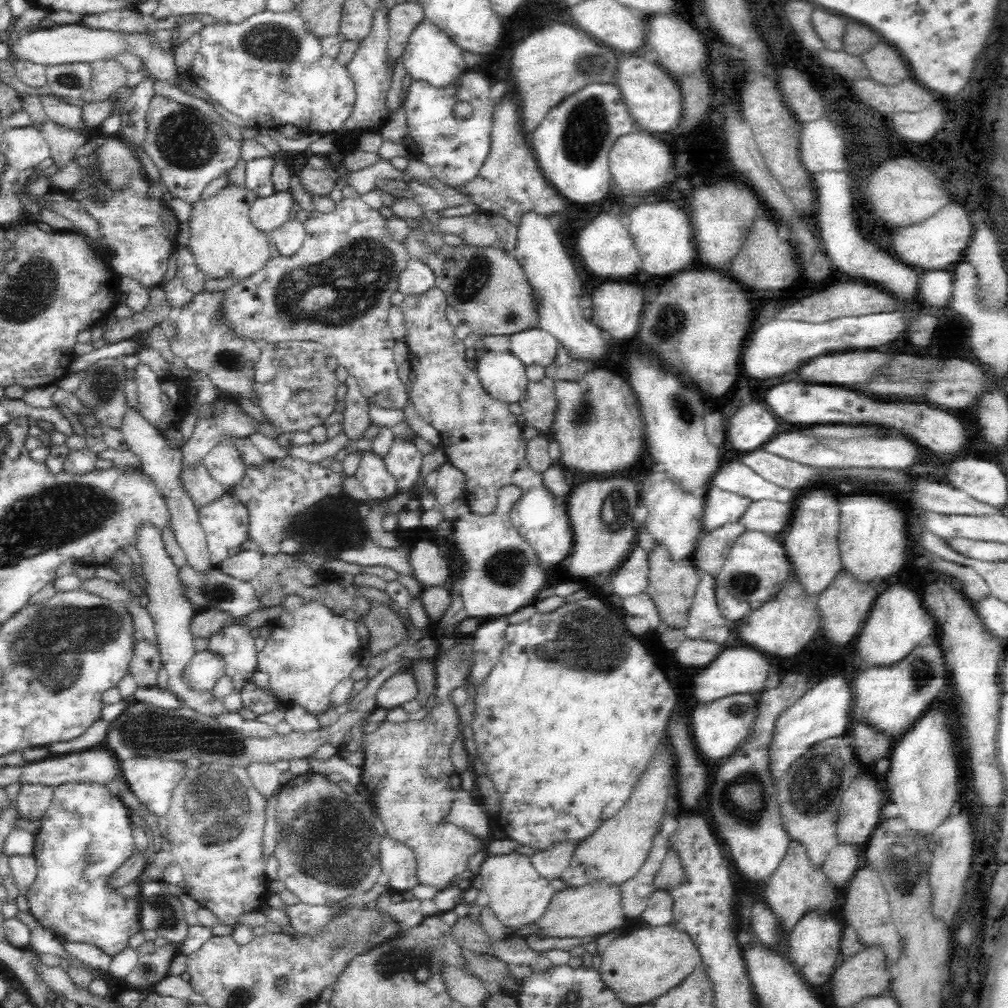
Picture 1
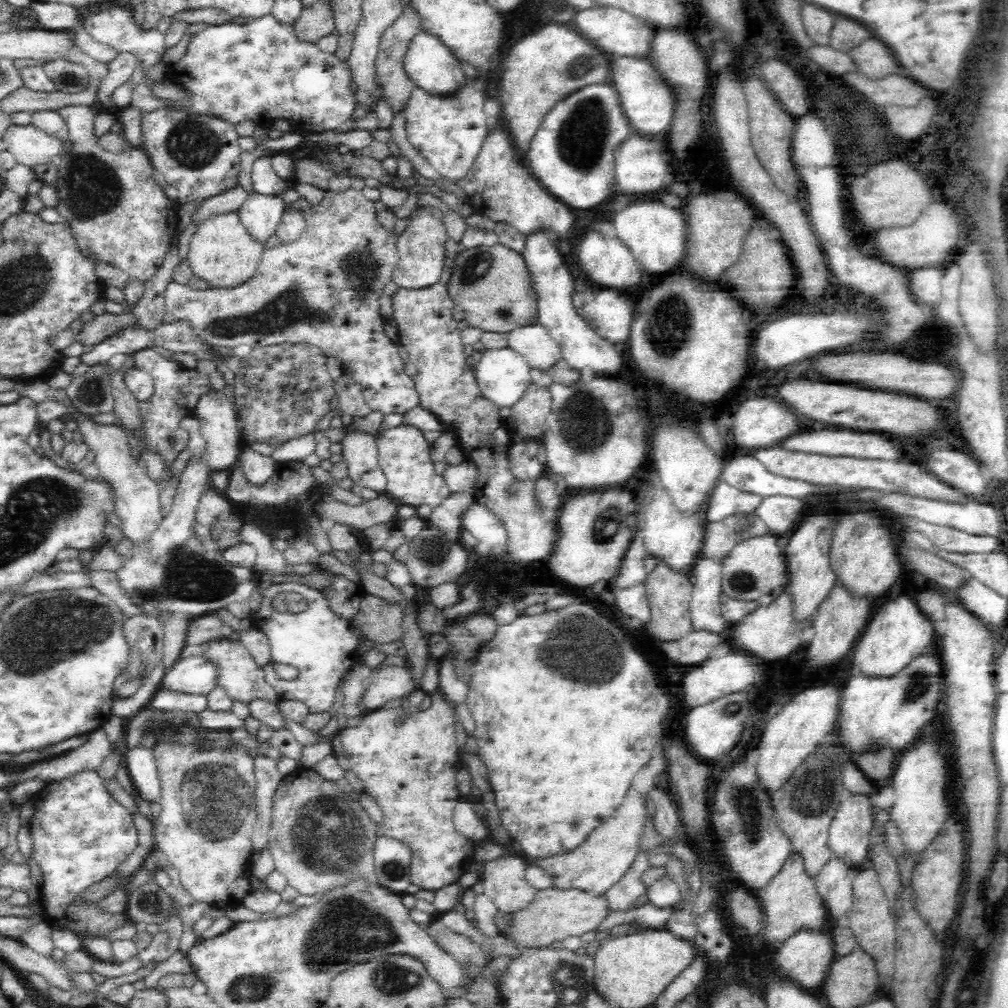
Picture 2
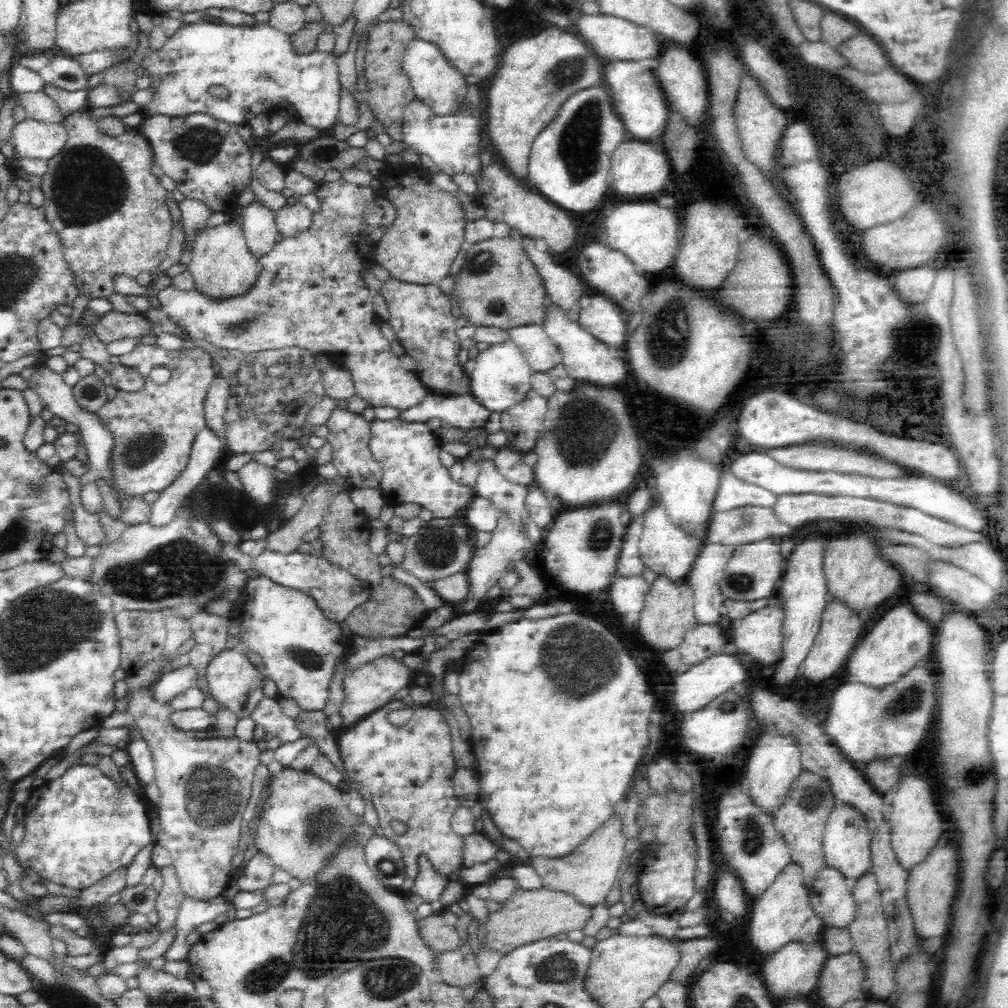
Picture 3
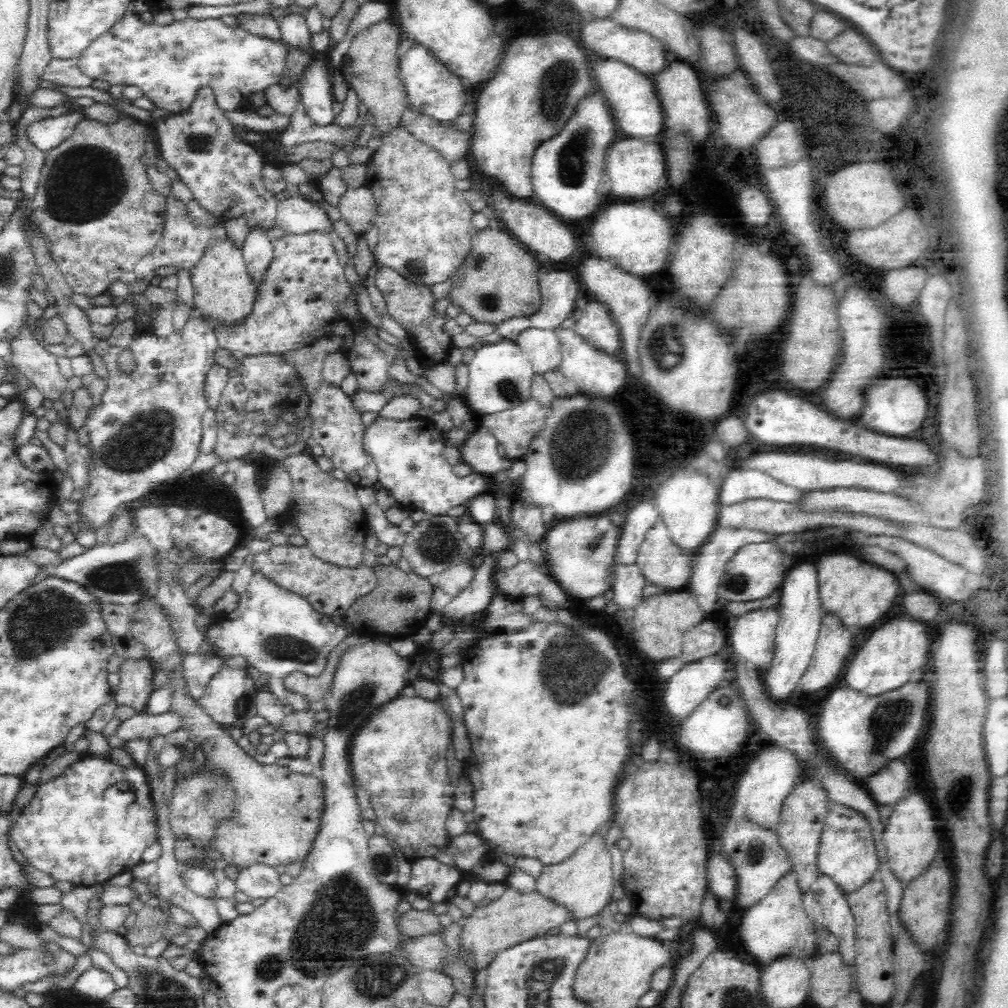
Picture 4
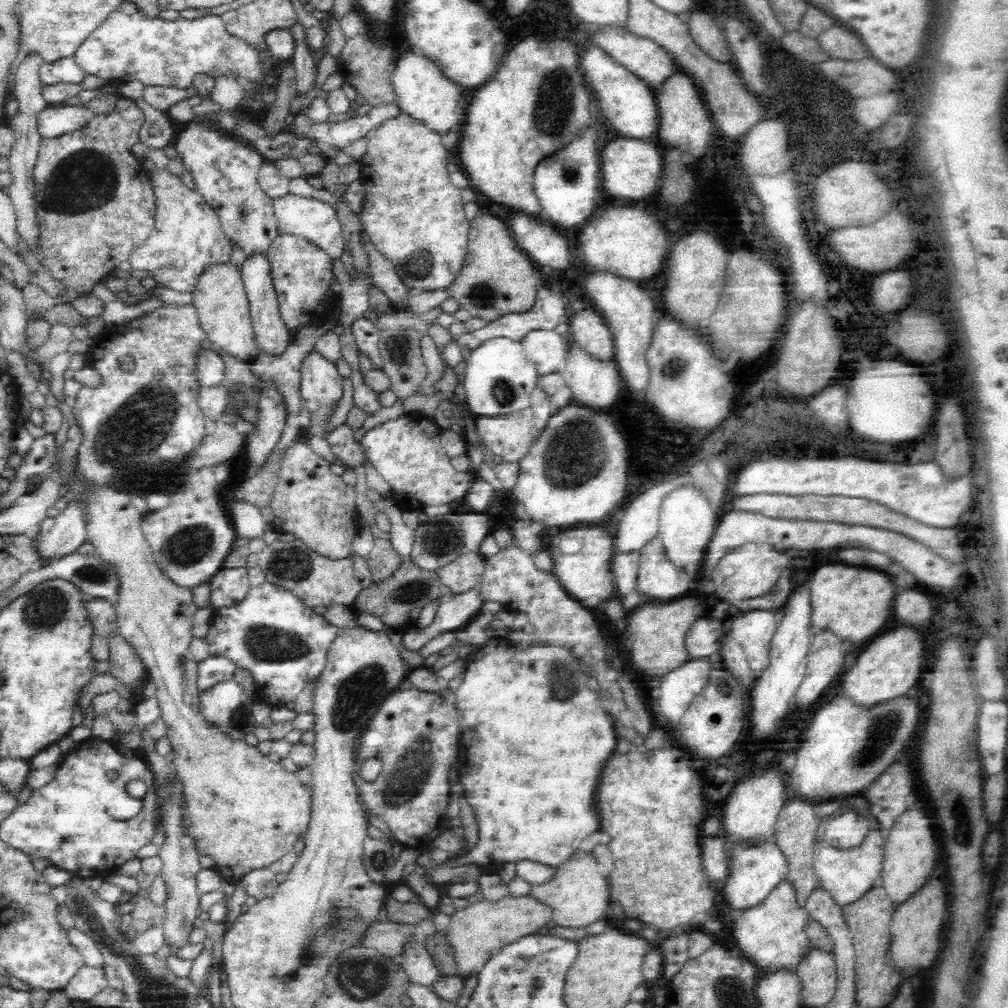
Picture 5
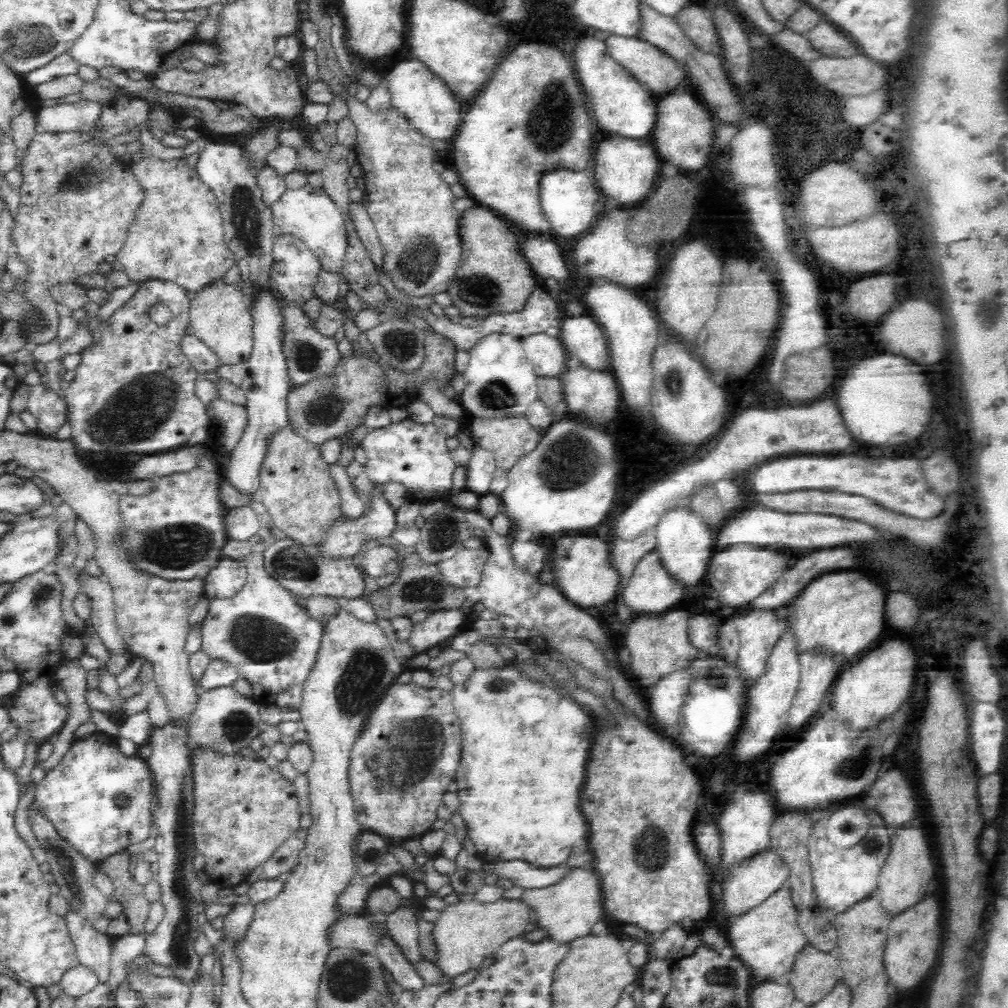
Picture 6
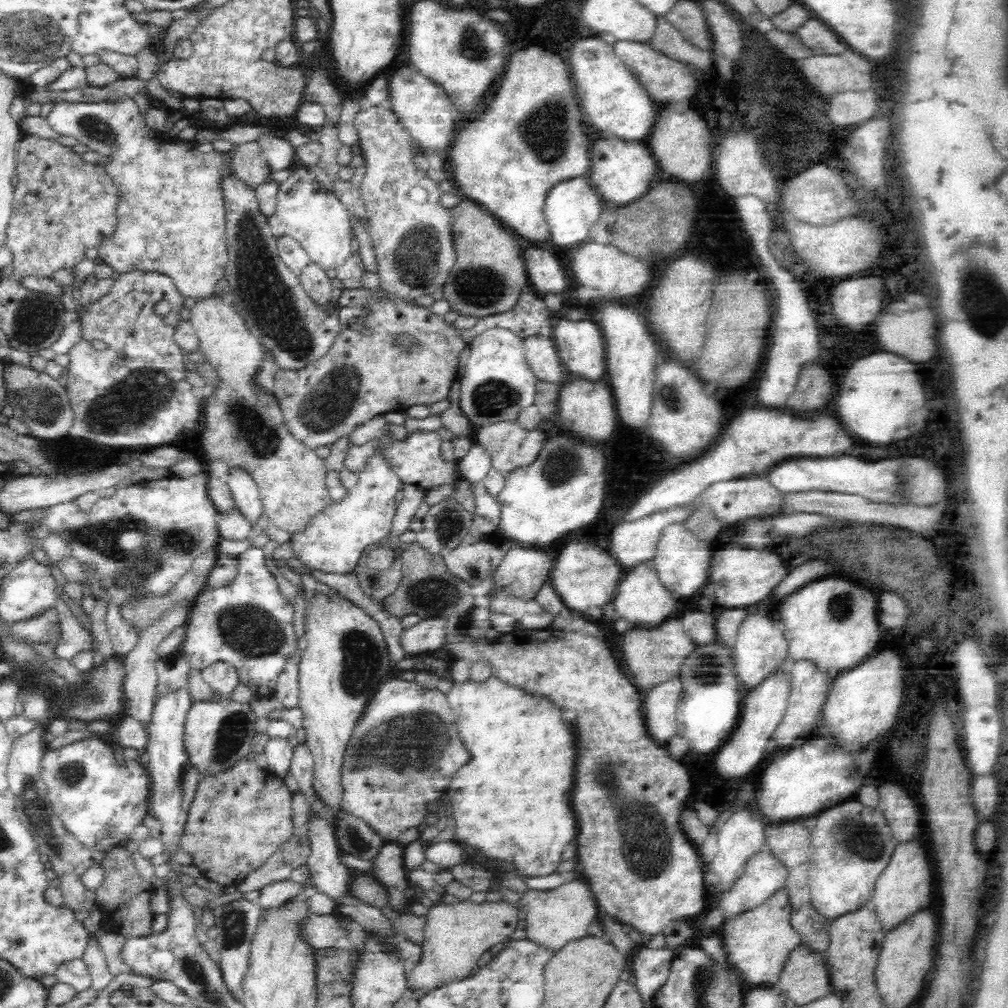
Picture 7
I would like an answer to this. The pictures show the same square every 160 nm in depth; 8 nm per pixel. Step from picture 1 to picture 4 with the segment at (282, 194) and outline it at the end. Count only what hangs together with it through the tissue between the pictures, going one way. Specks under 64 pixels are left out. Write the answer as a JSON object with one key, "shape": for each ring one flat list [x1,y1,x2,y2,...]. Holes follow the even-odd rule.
{"shape":[[252,230,243,244,243,258,246,262,248,277,254,283,257,293,265,282,265,275,273,260,272,242,268,232]]}

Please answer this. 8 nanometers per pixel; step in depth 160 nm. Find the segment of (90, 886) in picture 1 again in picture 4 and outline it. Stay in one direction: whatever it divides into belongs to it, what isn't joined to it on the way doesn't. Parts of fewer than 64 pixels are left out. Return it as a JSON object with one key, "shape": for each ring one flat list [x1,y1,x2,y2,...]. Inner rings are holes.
{"shape":[[89,752,78,762,70,764,60,776,43,782,36,797,21,812,16,822,9,826,8,838,32,867,50,874,56,881,69,881,74,886,103,884,118,874,131,871,141,862,142,852,157,842,157,815,145,768,121,766,106,756,91,756],[123,781,134,785,136,800,128,807,104,802,104,792]]}

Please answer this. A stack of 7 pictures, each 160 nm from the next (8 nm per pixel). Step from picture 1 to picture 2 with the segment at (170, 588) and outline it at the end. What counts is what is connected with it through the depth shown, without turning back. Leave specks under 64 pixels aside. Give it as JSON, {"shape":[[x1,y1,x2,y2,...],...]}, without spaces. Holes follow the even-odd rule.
{"shape":[[44,398,37,402,38,419,48,423,50,420,70,416,78,426,77,437,84,441,87,449,94,452,95,468,98,469,99,478,109,486,113,512,120,518,122,533,130,541,143,541,145,536,154,532,160,526,163,515,160,506,160,490,146,473,146,469,140,466,136,459,130,454,128,443,124,432,118,425,99,424,92,420,92,415,82,416,78,407,57,398]]}

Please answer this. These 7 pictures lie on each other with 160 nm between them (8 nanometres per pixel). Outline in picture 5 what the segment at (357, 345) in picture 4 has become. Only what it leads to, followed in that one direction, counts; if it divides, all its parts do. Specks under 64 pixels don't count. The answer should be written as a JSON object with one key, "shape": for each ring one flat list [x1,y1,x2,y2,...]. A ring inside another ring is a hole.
{"shape":[[278,235,274,238,270,249,267,251,266,259,270,262,270,273,273,286,275,287,277,300,280,304,280,313,286,325,290,327,292,333,300,326,308,326,311,322,318,320,322,314,333,307,334,294,331,294,330,284,334,280,333,261,326,257,318,247,310,243,302,235]]}

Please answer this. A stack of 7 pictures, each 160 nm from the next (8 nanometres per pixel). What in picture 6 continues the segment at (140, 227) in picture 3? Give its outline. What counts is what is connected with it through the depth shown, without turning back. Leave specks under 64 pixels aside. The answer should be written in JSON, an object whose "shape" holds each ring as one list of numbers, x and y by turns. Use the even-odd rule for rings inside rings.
{"shape":[[116,96,114,100,103,105,100,123,105,129,103,129,102,132,90,134,80,134,72,131,60,133,36,132,32,135,32,138,28,141,26,148,23,150,20,162,21,166,19,169,22,173,23,181,21,186,18,188,20,192,20,202,18,202,18,212,16,212,16,216,14,216,14,226,11,235,14,239,14,250,18,254,20,261,22,261,24,269,26,269,26,276,18,282,18,285,22,286,22,292,19,293,24,301,26,301,26,305,30,305,30,310,26,310,24,314,20,314,20,316,15,318,13,322,20,327,19,331,21,332,21,335,25,337,24,348,28,351,32,352,36,346,40,346,40,344,48,344,48,342,52,342,52,340,56,340,56,338,58,338,58,328,62,315,59,313,59,303,55,302,54,299,47,294,48,288,50,288,50,286,54,286,54,284,62,284,62,282,75,283,76,278,78,278,80,274,88,274,96,271,100,263,111,261,112,257,122,250,122,243,126,238,128,225,134,216,134,211,136,210,138,203,142,200,143,192,138,182,134,180,129,166,126,163,118,161,116,159,117,157,110,153,110,148,102,144,102,140,113,138,118,134,122,134,122,132,126,132,126,130,132,130,132,128,140,125,141,122,146,121,151,106,152,104,146,102,144,99]]}

